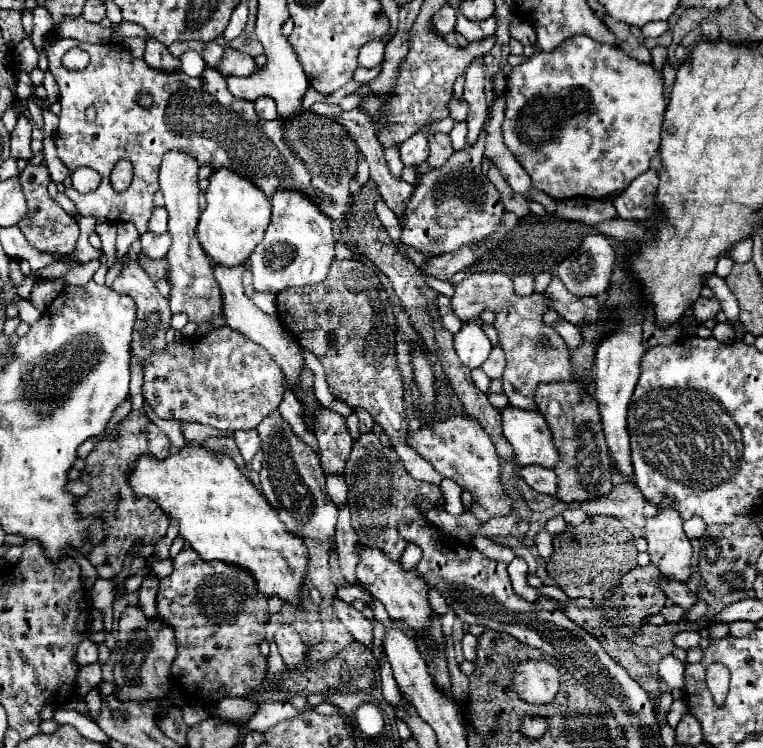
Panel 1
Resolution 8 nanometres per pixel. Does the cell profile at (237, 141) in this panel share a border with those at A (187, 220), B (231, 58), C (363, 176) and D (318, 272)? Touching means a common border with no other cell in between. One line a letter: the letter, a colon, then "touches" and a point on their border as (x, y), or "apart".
A: touches (168, 152)
B: touches (219, 72)
C: touches (357, 164)
D: touches (311, 201)

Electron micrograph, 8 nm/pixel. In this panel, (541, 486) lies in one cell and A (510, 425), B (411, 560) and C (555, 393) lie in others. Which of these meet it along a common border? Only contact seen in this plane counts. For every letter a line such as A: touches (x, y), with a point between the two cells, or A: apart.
A: touches (537, 464)
B: apart
C: touches (556, 480)

